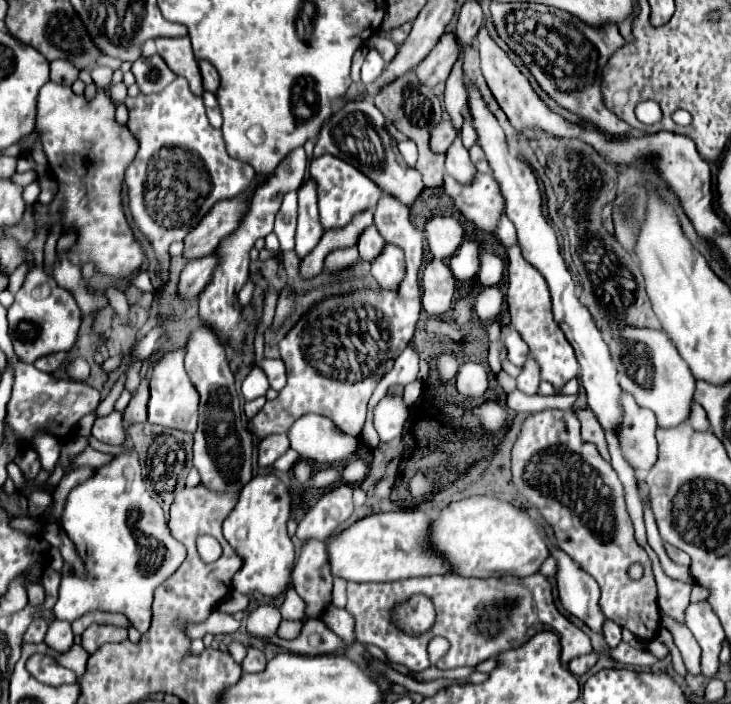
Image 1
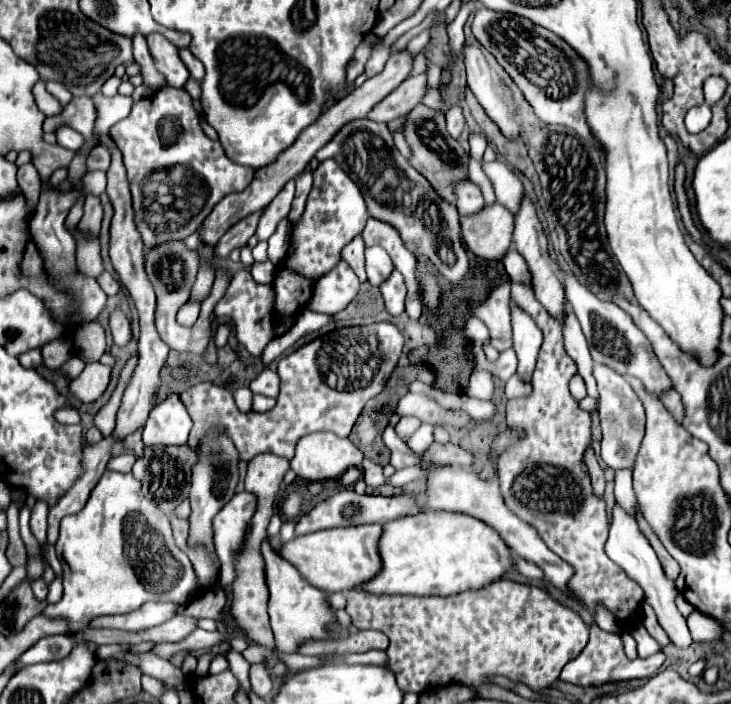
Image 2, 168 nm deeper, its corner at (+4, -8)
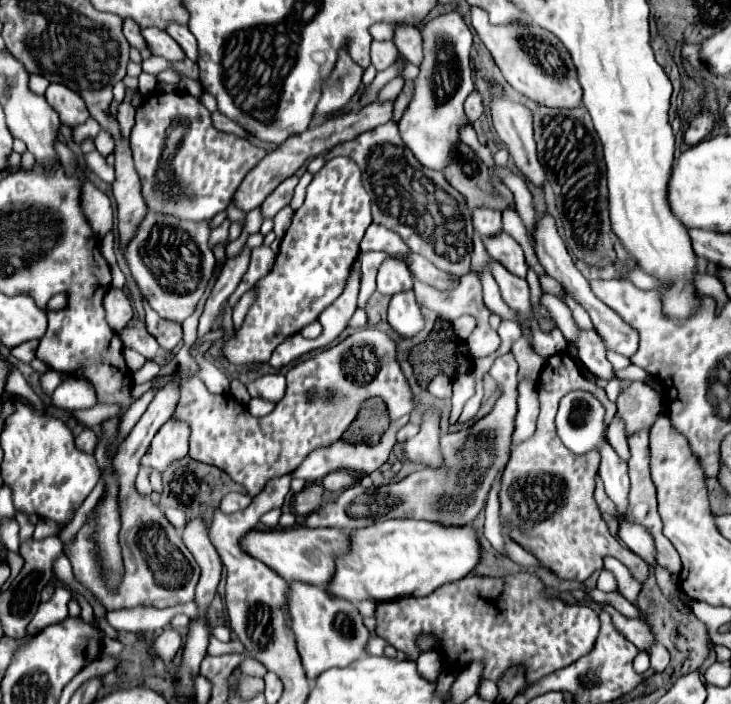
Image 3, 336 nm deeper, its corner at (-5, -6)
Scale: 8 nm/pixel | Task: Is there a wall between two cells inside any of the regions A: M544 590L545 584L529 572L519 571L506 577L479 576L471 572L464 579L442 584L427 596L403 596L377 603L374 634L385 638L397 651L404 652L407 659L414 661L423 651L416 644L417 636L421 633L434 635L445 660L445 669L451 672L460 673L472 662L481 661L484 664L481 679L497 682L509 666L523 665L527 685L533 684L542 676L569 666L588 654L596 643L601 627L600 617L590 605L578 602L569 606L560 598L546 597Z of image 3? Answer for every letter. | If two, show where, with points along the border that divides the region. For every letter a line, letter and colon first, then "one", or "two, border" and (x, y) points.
A: one

